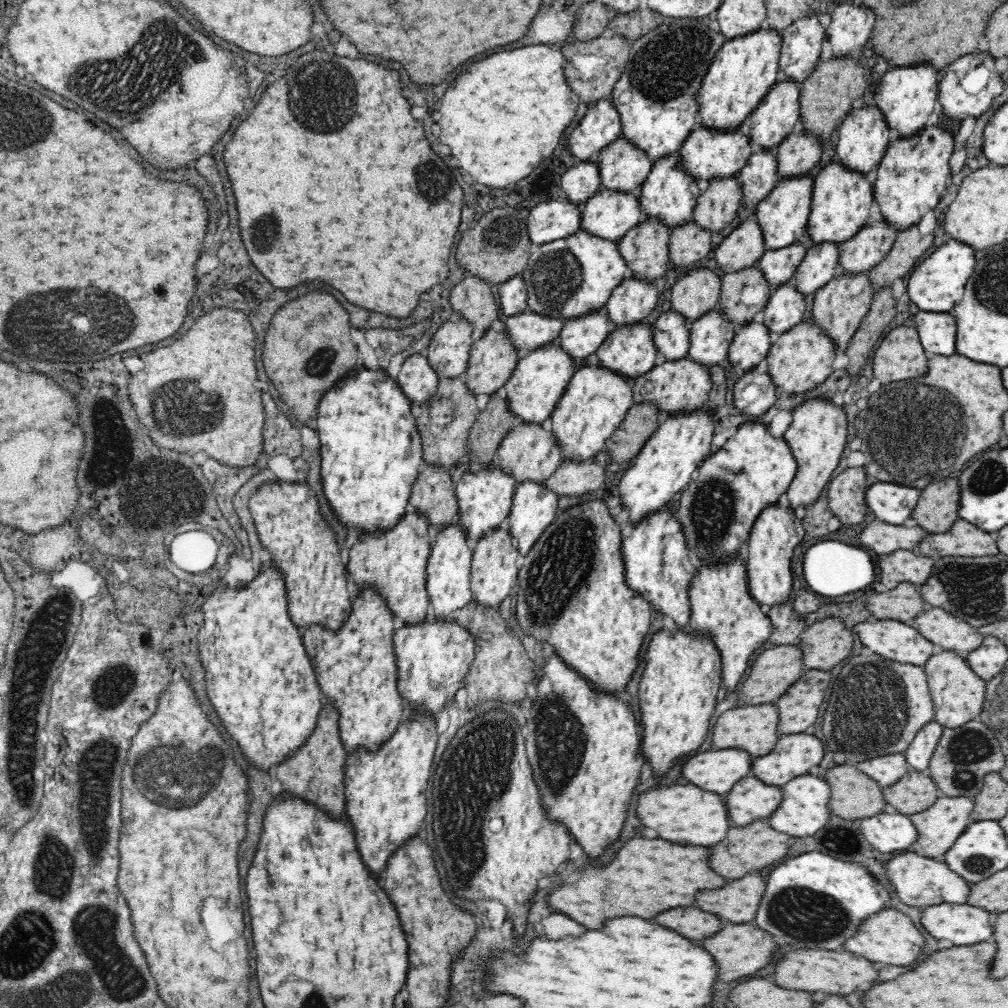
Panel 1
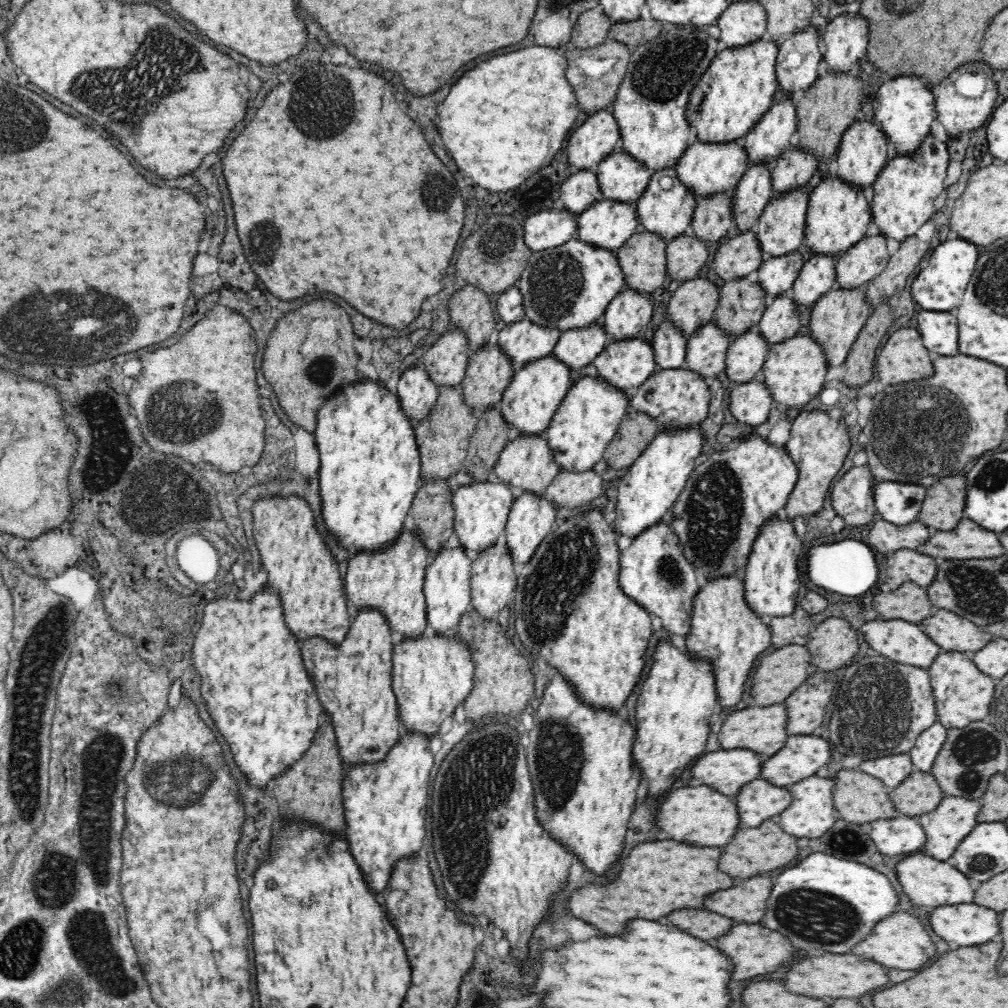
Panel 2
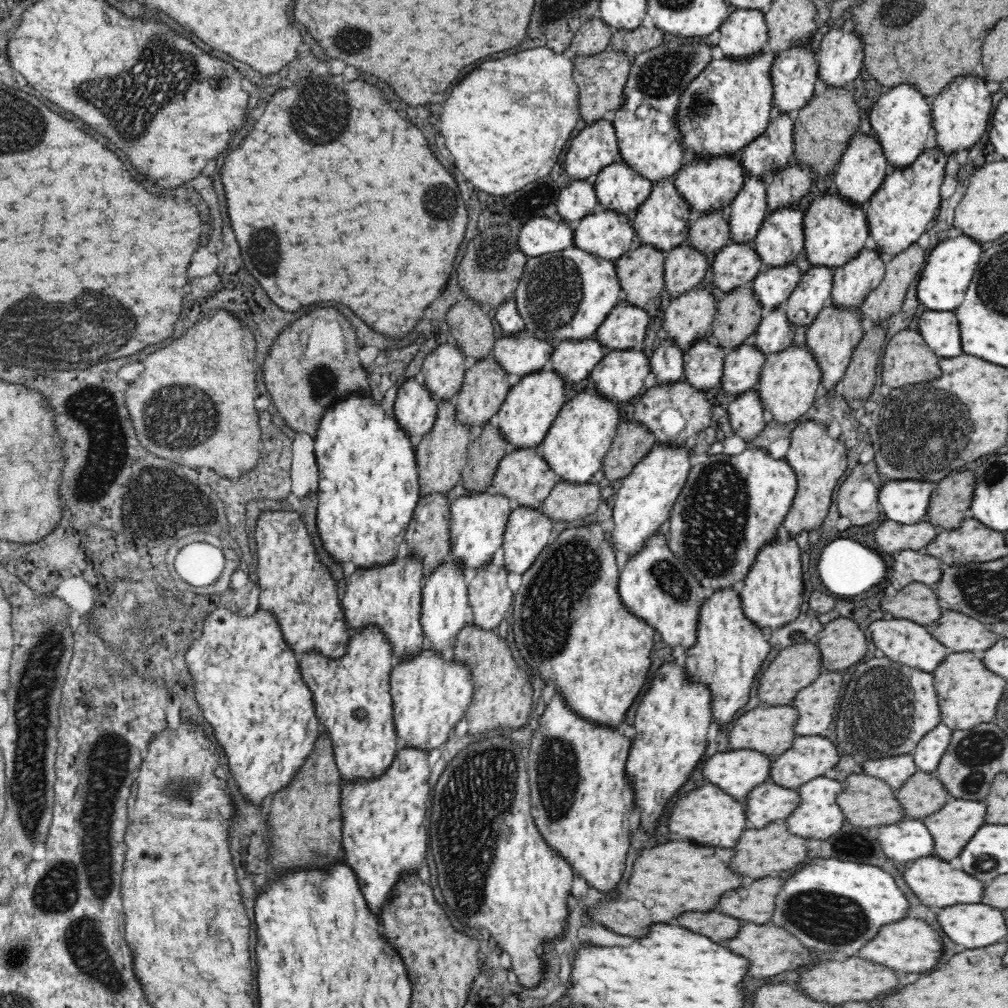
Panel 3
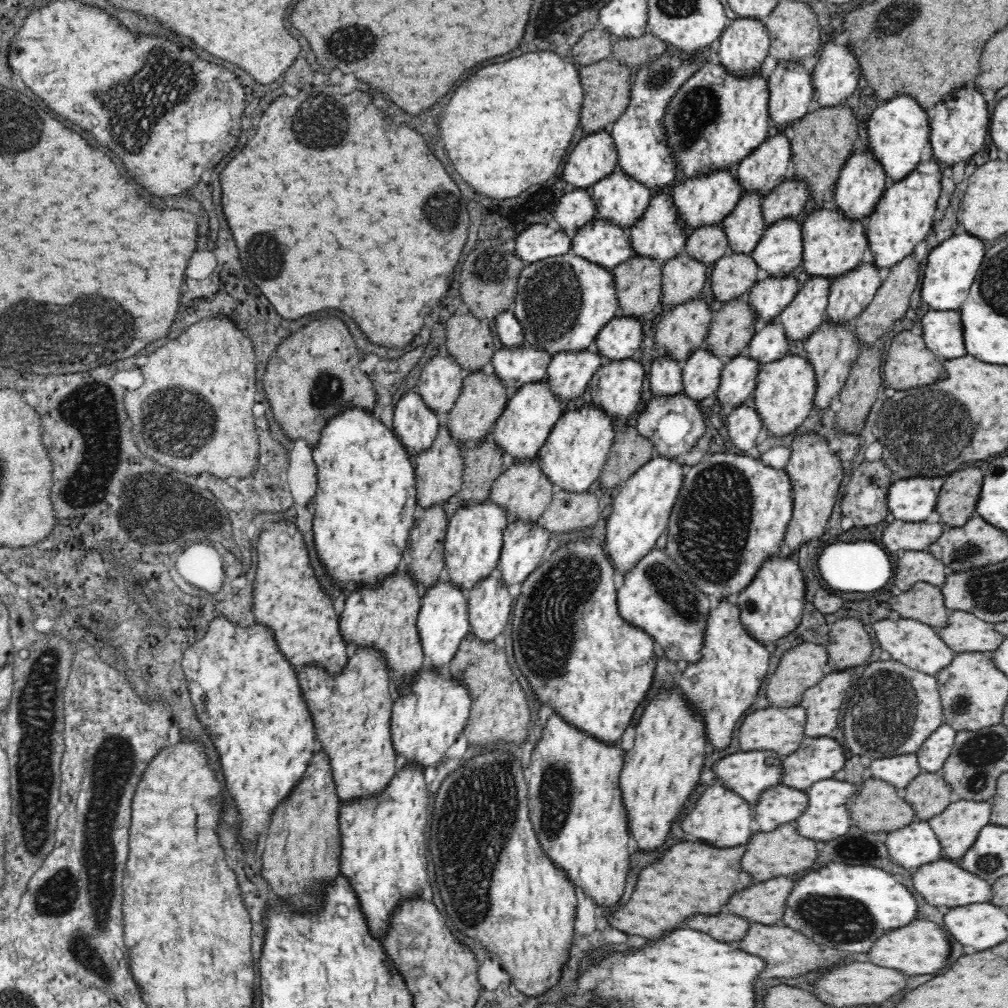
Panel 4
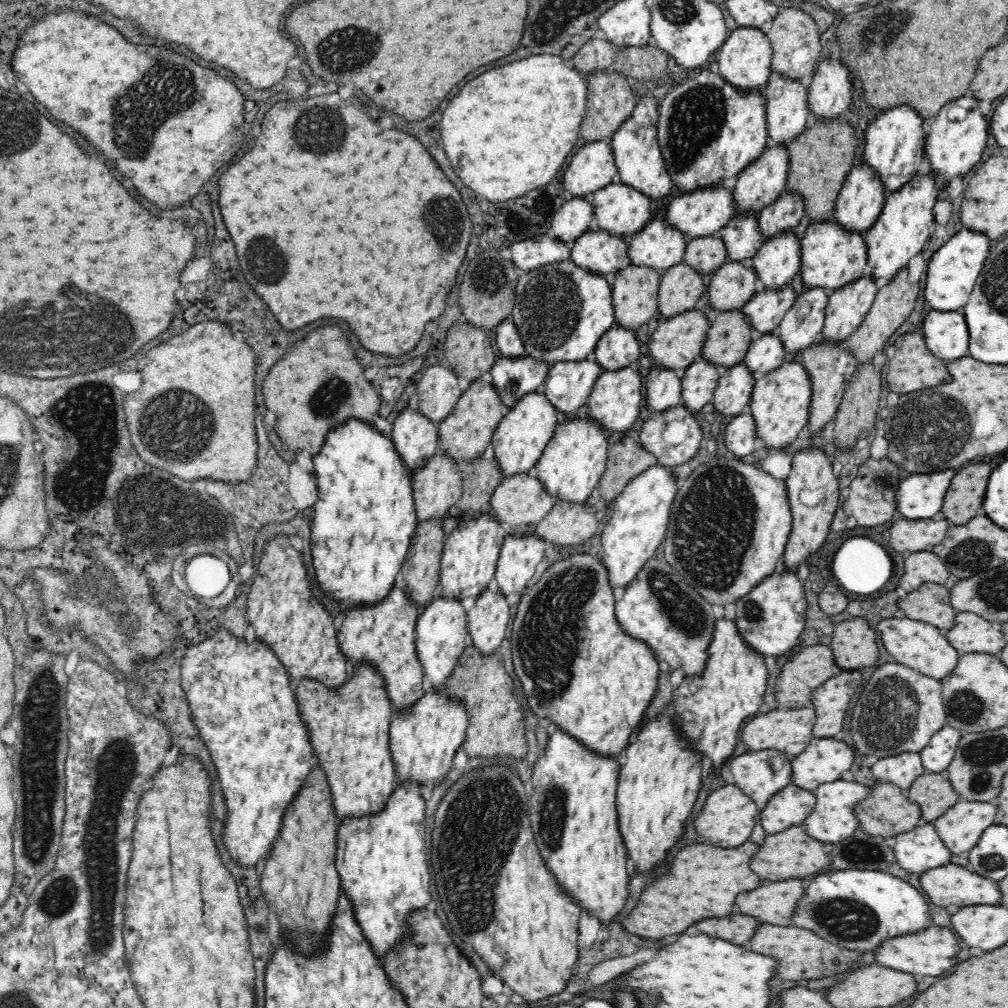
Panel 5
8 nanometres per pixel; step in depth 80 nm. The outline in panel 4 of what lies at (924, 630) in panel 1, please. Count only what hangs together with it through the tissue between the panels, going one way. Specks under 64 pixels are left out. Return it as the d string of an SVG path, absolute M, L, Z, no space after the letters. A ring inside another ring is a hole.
M952 612L948 622L950 624L941 629L936 628L936 631L956 654L991 654L1005 639L1005 636L995 629L995 623L984 622L971 612Z

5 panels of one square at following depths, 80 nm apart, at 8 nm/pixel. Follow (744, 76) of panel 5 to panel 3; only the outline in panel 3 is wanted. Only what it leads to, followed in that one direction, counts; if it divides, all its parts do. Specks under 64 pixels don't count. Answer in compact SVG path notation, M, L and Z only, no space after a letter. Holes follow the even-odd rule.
M736 9L727 17L719 30L718 46L723 56L737 61L762 53L762 48L769 41L764 12Z

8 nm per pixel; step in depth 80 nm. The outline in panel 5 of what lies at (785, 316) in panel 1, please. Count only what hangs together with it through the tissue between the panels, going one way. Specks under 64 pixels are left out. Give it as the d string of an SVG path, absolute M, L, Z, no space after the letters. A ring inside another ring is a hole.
M770 333L750 343L744 364L754 378L768 376L770 372L776 372L776 369L783 366L785 356L780 337L776 333Z

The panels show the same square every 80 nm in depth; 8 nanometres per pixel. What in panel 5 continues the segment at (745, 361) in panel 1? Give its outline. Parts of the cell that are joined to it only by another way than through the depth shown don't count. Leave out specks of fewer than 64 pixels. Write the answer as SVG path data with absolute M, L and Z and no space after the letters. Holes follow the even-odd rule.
M744 362L722 371L713 395L710 417L716 422L720 417L740 416L751 403L754 384L754 375Z

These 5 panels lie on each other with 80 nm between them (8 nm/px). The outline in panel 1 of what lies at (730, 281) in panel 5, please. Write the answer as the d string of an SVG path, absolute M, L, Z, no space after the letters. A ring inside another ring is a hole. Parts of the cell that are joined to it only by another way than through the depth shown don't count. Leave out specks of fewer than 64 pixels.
M756 216L749 217L714 249L714 267L721 274L756 266L767 251Z

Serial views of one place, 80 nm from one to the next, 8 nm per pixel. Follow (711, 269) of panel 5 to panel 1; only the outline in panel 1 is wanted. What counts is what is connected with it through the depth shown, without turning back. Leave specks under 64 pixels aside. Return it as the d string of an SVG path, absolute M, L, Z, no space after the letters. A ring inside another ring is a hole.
M738 176L714 179L697 198L691 219L704 231L719 233L734 220L742 203Z

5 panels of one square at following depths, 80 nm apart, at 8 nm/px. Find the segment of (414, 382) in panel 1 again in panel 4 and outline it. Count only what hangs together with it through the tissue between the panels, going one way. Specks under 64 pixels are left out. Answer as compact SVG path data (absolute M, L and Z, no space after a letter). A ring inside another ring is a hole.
M416 390L406 392L396 404L392 432L412 459L432 446L441 426L440 416L427 408Z

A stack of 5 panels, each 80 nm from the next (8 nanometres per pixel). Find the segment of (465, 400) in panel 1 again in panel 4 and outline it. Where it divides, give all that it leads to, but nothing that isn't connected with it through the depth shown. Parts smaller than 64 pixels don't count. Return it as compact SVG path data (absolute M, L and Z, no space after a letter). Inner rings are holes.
M441 421L441 425L440 434L434 440L432 446L413 459L415 467L414 478L416 479L416 501L419 511L442 507L452 496L458 496L462 488L464 472L463 451L451 438L451 434L445 430L443 421Z

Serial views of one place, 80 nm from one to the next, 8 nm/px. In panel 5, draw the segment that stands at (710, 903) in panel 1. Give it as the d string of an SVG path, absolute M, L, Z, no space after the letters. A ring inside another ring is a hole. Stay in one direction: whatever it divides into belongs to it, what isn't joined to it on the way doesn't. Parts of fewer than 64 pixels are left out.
M782 880L764 884L752 892L744 892L736 898L740 914L756 916L760 922L776 926L790 926L790 916L802 894L806 892L800 880Z

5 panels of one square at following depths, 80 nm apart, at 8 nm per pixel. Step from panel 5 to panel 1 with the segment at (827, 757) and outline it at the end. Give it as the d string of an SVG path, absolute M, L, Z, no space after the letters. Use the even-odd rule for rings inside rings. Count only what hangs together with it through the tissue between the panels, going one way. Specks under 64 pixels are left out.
M792 734L782 736L776 743L772 752L767 755L755 757L753 760L752 776L764 781L768 785L784 786L797 776L810 774L813 766L822 763L826 749L822 740L808 734Z

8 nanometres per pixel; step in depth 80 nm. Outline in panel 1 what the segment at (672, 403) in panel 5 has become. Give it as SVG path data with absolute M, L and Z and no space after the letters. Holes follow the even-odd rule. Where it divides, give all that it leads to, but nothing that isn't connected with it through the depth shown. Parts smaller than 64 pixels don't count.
M670 309L659 316L652 329L659 363L672 363L687 356L690 329L686 327L686 319L682 315Z

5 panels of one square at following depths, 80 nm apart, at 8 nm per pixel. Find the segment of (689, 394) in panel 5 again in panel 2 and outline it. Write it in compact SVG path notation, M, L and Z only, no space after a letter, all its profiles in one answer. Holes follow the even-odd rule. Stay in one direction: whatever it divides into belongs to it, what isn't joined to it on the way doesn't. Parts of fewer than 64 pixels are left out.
M714 322L700 327L687 340L685 369L703 380L718 378L725 371L726 354L731 341Z

